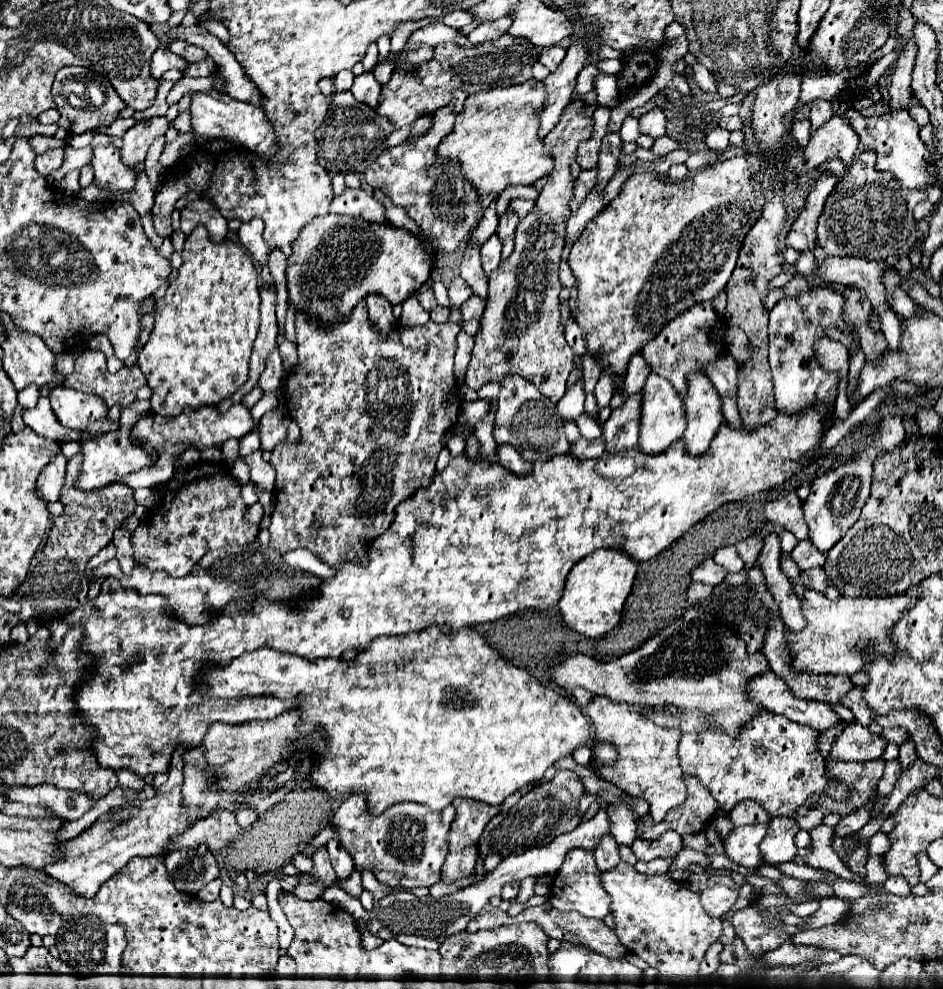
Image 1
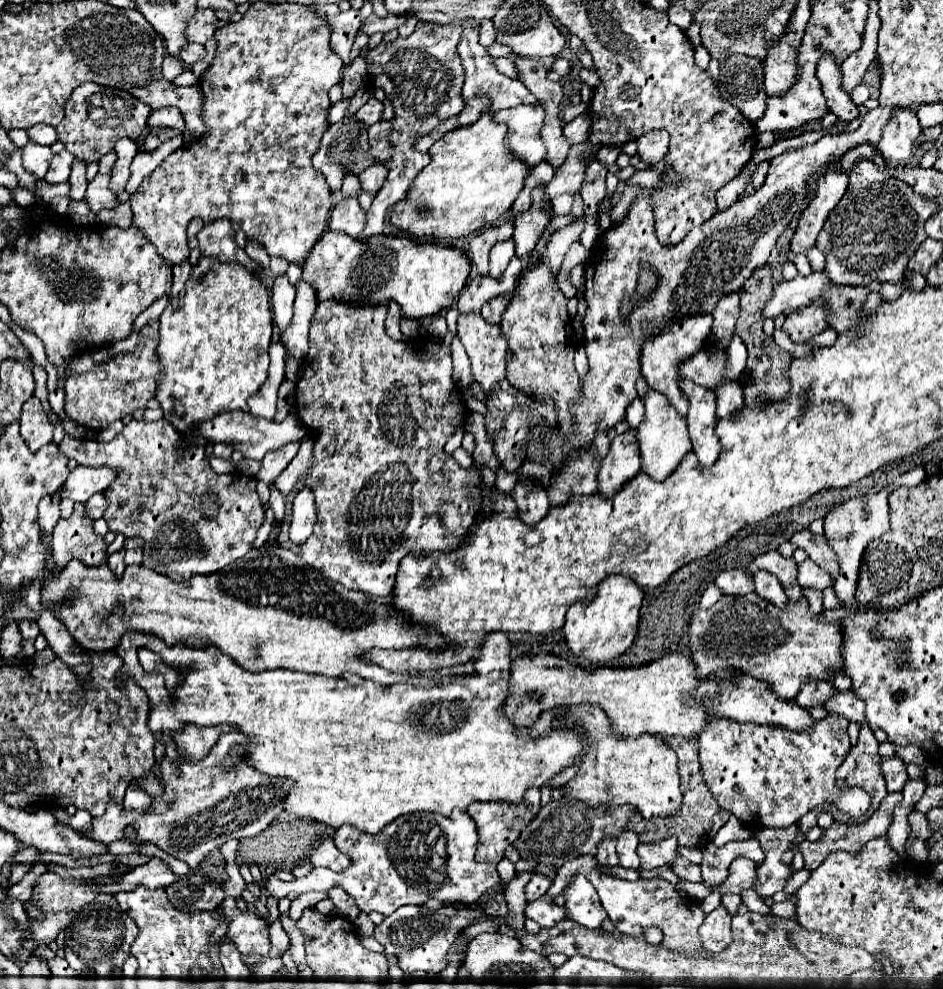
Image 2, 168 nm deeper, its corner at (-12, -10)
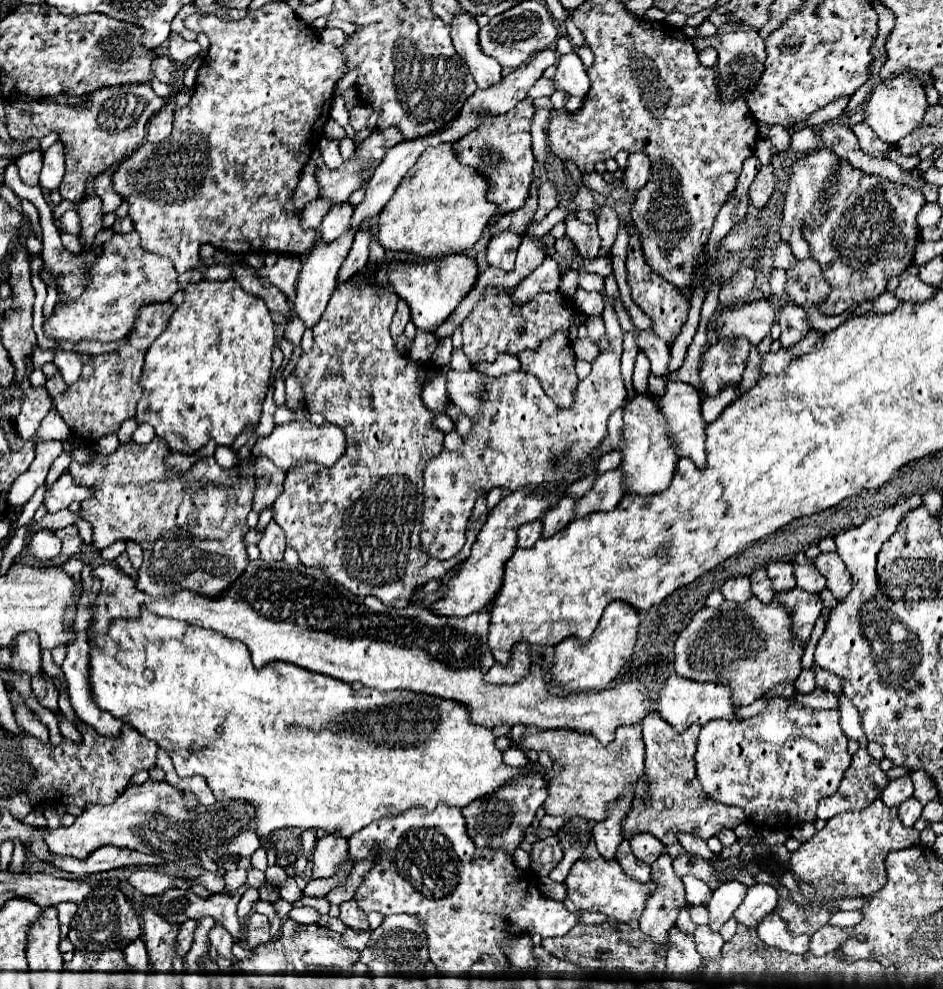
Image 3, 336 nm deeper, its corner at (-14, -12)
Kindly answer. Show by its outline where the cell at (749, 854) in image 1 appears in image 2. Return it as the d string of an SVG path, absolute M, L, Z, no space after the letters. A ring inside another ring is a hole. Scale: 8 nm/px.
M739 856L731 862L729 866L729 878L721 884L721 888L717 888L719 894L725 894L725 892L733 892L733 894L739 894L741 890L745 888L751 888L755 886L757 882L757 862L745 858L745 856Z

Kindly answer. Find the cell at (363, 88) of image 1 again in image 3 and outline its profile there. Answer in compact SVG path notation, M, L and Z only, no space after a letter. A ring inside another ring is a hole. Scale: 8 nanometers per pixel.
M359 104L355 106L351 112L349 112L349 124L355 132L363 130L365 124L367 124L367 118L373 114L373 108L369 104Z

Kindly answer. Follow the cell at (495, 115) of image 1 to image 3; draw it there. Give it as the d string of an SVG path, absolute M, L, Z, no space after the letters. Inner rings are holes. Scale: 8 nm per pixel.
M453 144L427 148L415 168L379 214L377 242L391 252L409 252L419 258L441 258L469 250L483 234L497 206L485 200L487 182L479 172L459 164Z

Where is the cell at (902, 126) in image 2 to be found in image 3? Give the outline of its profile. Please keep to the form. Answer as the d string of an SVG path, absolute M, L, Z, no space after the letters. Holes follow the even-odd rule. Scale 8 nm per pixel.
M899 74L891 80L881 80L871 90L869 100L863 104L863 114L865 114L865 122L875 130L875 134L881 140L889 144L897 144L903 136L907 136L909 132L921 126L925 108L927 108L927 98L921 80L911 74Z

